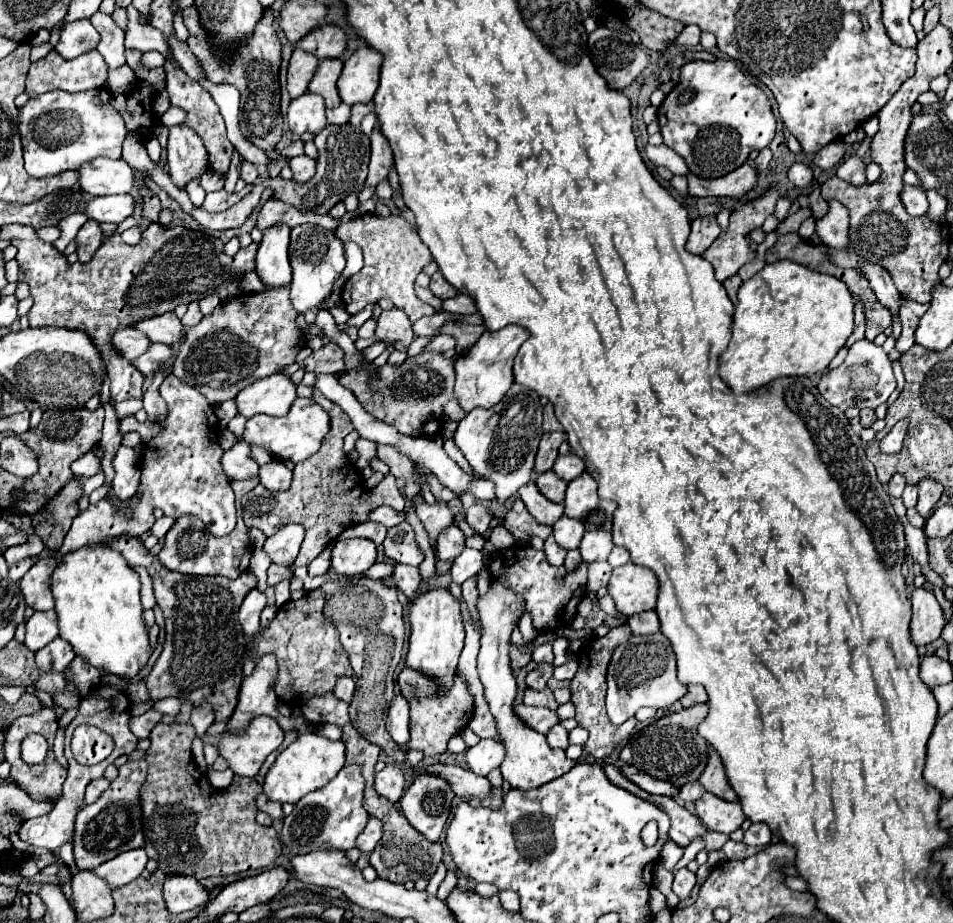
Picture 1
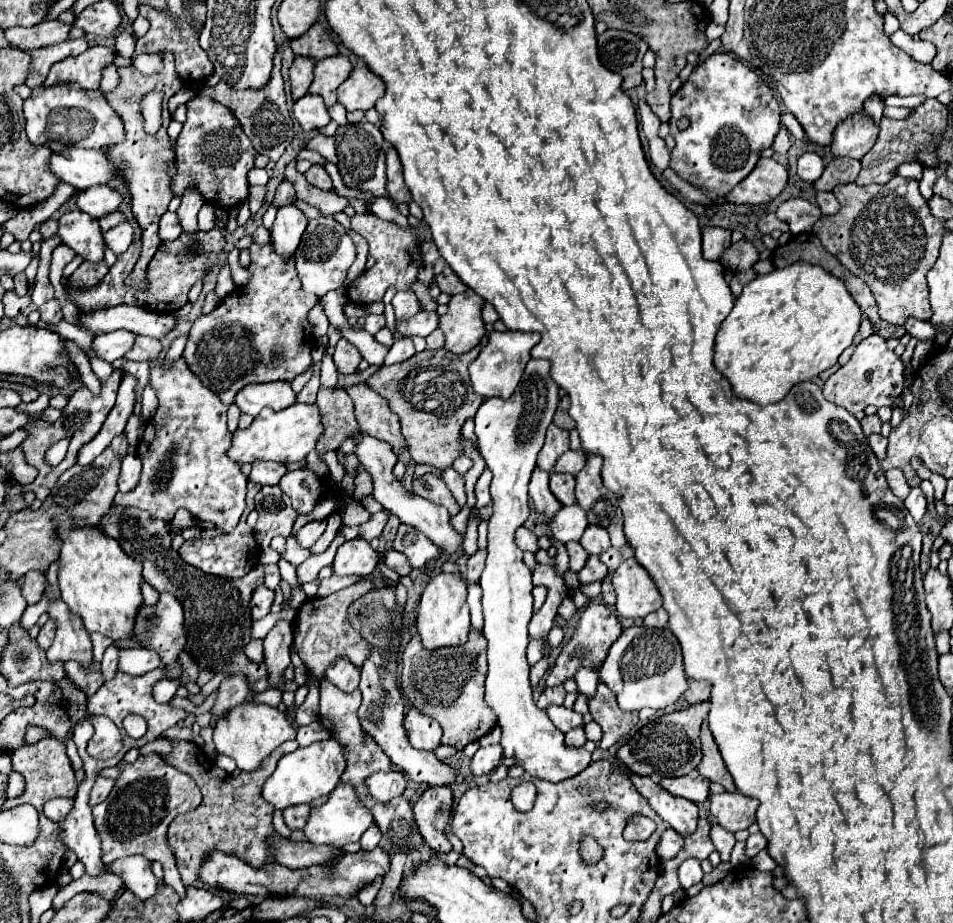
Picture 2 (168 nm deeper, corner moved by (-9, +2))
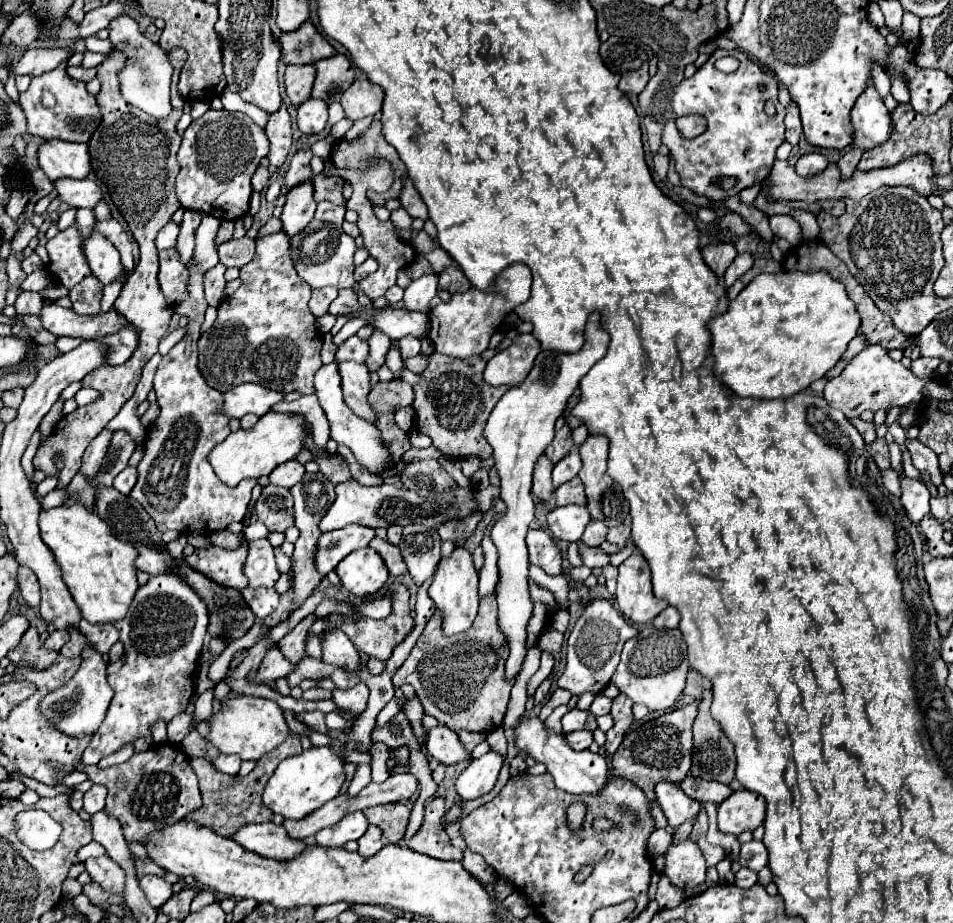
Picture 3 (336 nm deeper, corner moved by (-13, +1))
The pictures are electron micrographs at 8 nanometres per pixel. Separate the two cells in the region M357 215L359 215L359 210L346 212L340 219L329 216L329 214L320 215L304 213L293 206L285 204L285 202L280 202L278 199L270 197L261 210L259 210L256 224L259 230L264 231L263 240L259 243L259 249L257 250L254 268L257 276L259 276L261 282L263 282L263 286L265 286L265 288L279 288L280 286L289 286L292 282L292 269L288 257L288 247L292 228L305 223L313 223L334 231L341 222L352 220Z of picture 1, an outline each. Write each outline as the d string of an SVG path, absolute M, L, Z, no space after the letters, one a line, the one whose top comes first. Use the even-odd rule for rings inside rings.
M270 197L261 210L259 210L256 227L259 230L266 231L272 228L272 226L280 224L285 224L285 226L292 229L297 225L313 223L334 231L341 222L352 220L357 215L359 215L359 210L346 212L340 219L329 216L329 214L304 213L293 206L285 204L285 202L280 202L278 199Z
M285 224L272 226L263 233L254 270L265 288L289 286L292 282L288 257L290 233L291 229Z

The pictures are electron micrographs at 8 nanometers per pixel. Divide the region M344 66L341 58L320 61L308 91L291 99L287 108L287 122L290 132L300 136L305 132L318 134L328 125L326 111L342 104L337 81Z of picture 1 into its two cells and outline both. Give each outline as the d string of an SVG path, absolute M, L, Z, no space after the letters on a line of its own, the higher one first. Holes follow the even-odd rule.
M330 58L320 61L315 76L309 83L308 91L323 97L328 109L336 108L342 104L337 89L337 81L344 66L341 58Z
M309 91L298 98L291 99L286 114L290 132L296 136L305 132L311 132L311 134L322 132L328 125L327 110L323 97Z

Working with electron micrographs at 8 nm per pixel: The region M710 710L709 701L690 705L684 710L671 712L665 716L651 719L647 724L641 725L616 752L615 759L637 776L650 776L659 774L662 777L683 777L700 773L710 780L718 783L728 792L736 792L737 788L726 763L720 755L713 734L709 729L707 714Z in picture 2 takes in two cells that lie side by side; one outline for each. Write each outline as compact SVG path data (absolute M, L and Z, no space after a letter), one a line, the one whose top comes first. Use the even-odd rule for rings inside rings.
M709 701L690 705L641 725L616 752L615 759L637 776L659 774L662 777L695 775L702 760L700 729L710 710Z
M707 720L703 722L700 729L700 741L702 760L700 761L697 773L700 773L701 776L710 780L710 783L717 782L721 784L728 792L736 792L737 788L732 775L728 772L726 763L724 763L724 759L720 755L720 749L718 749L718 745L716 745Z

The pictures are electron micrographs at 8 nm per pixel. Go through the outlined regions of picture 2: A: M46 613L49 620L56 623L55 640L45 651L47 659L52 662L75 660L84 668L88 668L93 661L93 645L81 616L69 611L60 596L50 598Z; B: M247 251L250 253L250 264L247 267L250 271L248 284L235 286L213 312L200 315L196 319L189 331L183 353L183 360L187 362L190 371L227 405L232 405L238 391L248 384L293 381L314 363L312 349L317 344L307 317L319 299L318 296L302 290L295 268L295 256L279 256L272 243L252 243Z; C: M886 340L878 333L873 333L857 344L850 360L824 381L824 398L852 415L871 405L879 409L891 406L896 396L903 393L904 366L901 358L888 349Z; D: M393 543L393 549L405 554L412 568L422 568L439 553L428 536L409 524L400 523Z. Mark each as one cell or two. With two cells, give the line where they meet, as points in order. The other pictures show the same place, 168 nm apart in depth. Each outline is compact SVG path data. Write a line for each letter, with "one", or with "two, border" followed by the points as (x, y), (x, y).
A: one
B: one
C: one
D: one

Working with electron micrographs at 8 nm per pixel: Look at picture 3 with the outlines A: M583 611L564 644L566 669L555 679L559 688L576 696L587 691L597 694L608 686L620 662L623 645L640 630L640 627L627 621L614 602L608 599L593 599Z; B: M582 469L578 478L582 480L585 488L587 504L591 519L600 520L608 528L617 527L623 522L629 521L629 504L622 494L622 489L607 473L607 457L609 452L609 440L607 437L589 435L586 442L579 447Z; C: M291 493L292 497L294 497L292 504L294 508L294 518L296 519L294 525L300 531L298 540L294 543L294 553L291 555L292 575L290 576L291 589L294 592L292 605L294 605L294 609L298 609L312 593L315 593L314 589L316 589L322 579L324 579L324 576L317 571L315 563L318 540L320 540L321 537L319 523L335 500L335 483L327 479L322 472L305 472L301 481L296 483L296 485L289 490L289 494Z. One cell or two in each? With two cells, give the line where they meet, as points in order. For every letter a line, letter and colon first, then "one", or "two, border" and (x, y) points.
A: one
B: one
C: one

